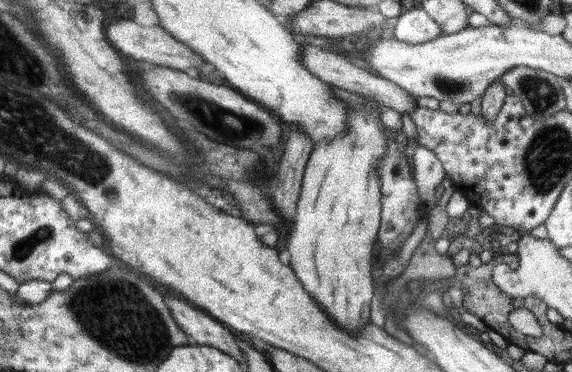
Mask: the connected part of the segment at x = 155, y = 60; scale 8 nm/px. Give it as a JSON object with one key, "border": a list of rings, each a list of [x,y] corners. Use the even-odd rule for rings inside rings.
{"border":[[[115,19],[105,27],[105,30],[110,44],[135,64],[151,63],[195,75],[203,70],[206,60],[192,48],[177,41],[163,27],[143,26],[136,24],[131,19]]]}

